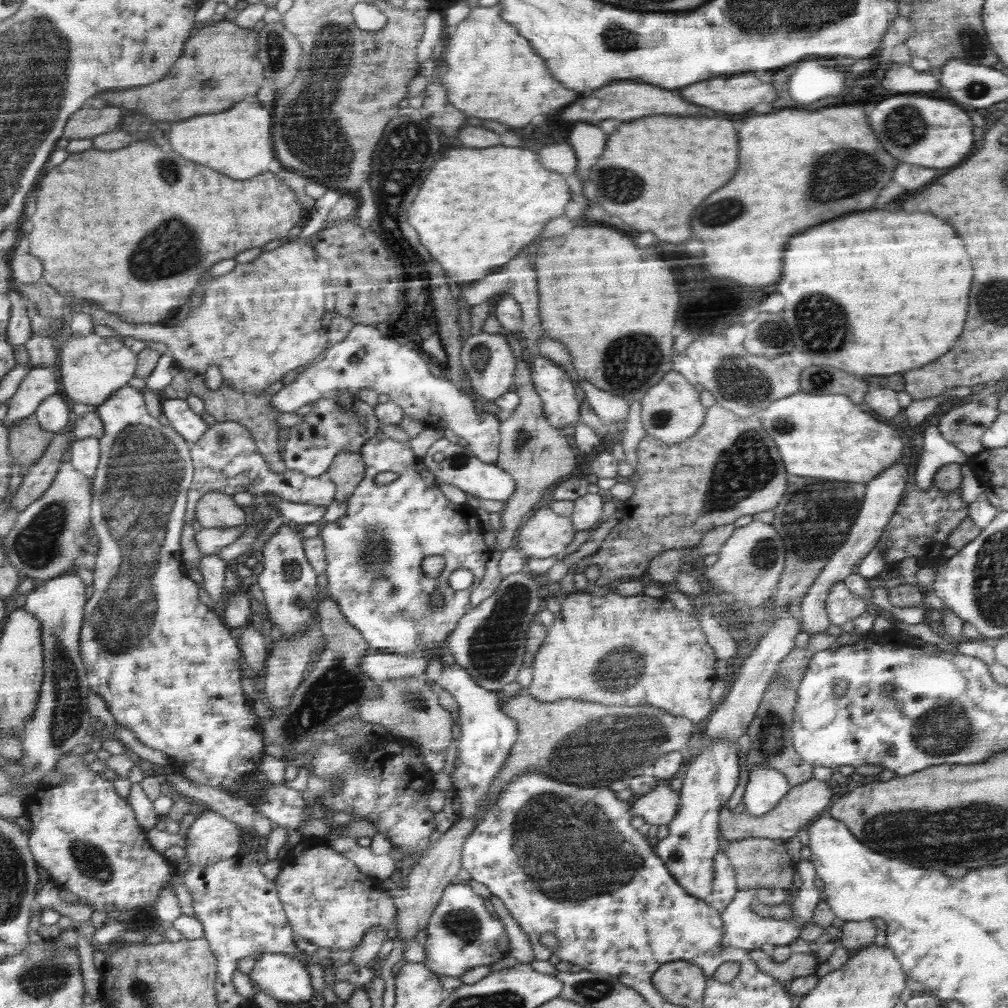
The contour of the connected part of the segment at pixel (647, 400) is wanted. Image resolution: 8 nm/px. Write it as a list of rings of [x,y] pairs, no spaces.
[[[678,372],[666,374],[661,381],[648,390],[639,400],[642,412],[642,426],[648,436],[661,440],[665,445],[678,444],[693,436],[705,424],[706,410],[700,404],[698,392],[685,375]]]

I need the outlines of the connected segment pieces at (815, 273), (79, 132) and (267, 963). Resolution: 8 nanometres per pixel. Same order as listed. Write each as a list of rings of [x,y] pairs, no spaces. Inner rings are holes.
[[[868,210],[814,226],[790,242],[784,266],[786,274],[778,282],[778,292],[786,300],[782,313],[798,344],[796,351],[808,354],[816,366],[828,364],[860,376],[893,375],[938,360],[962,334],[972,262],[956,232],[932,214]]]
[[[104,108],[104,110],[79,110],[66,128],[66,138],[80,140],[80,138],[96,138],[100,134],[112,132],[118,128],[122,120],[120,108]]]
[[[284,953],[258,955],[249,978],[257,990],[276,1000],[302,1003],[315,991],[306,967],[298,958]]]

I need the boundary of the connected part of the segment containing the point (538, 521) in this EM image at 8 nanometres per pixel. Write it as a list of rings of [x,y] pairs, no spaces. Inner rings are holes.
[[[548,506],[540,507],[538,512],[526,521],[526,526],[523,526],[520,530],[516,544],[518,549],[524,550],[527,558],[560,557],[566,546],[574,540],[576,532],[577,530],[569,517],[559,515]]]

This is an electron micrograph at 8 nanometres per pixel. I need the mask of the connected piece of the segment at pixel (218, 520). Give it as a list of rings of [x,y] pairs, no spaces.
[[[211,492],[199,502],[197,518],[206,529],[234,528],[244,524],[246,514],[240,505],[234,504],[233,495]]]

